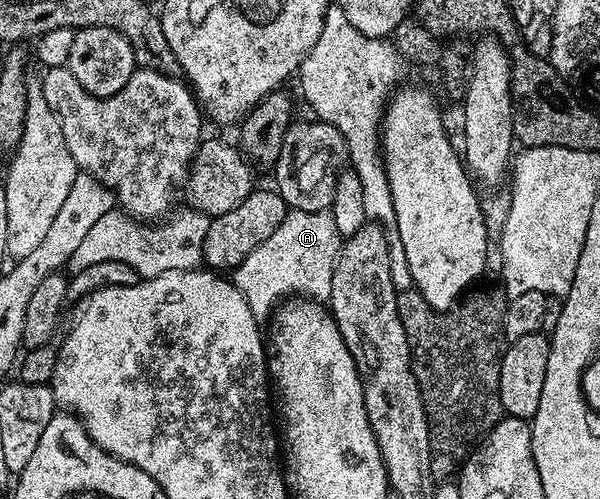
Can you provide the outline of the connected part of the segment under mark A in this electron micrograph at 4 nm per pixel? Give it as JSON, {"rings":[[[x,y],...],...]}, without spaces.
{"rings":[[[290,210],[283,217],[279,229],[275,229],[275,233],[271,233],[271,237],[267,237],[267,241],[256,247],[232,272],[231,281],[247,297],[251,313],[259,321],[265,321],[269,314],[270,318],[283,297],[328,300],[331,293],[331,277],[335,273],[342,242],[341,233],[328,210]]]}

